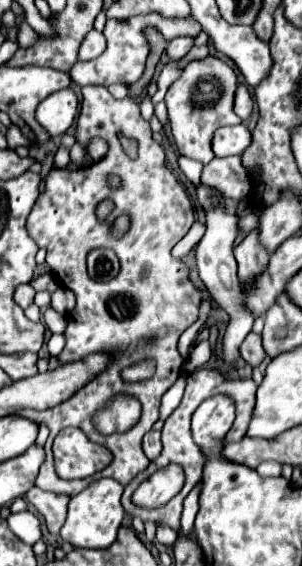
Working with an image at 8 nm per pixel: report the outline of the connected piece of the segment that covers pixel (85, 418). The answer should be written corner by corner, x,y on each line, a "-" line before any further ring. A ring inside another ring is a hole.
101,92
99,106
81,106
81,114
77,118
75,140
81,146
87,146
91,138
103,138
107,140
107,154
89,168
79,170
57,170
49,172
45,178
45,190
39,194
29,218
27,218
27,232
37,242
39,248
47,250
47,264
61,282
61,286
73,290
77,296
77,306
67,316
67,346
59,354
59,360
73,362
93,352
119,352
119,358
99,374
93,382
89,382
79,394
69,398
67,402
61,402
59,406
47,408
43,412
39,410
19,410
17,416
25,416
37,424
45,424
49,428
49,438
45,442
45,462
37,476
37,486
41,490
57,492
57,494
69,494
75,496
81,490
85,490
93,480
99,478
115,478
119,484
127,486
145,466
147,456
141,448
143,436
151,430
151,426
159,420
159,404
161,396
175,384
175,380
181,374
183,358
177,350
177,342
183,332
197,320
199,316
199,304
203,300
203,292
191,282
189,268
179,260
173,258
171,250
173,246
187,234
187,230
193,224
193,210
191,200
181,186
181,182
167,166
165,154
161,146
153,140
153,132
149,128
149,122
143,120
139,112
139,104
133,98
117,100
107,92
-
119,134
133,138
139,142
139,158
131,160
125,156
119,144
-
117,174
123,180
123,186
119,190
109,190
107,176
-
103,200
117,202
113,212
109,212
109,222
97,220
95,210
97,204
-
127,210
131,214
131,230
127,232
125,240
115,242
111,238
107,226
111,226
111,218
115,214
121,214
-
95,248
113,248
119,252
121,260
121,272
119,278
113,280
113,284
99,284
93,282
87,274
87,254
-
143,360
155,360
155,374
147,380
139,382
125,382
121,378
121,370
129,368
-
127,392
139,398
143,404
143,418
131,432
125,434
111,434
111,438
103,438
103,434
95,434
95,428
91,426
93,412
111,398
111,394
-
75,426
81,428
91,442
103,444
113,454
113,462
83,480
61,480
55,474
53,466
53,454
51,444
55,434
65,428

